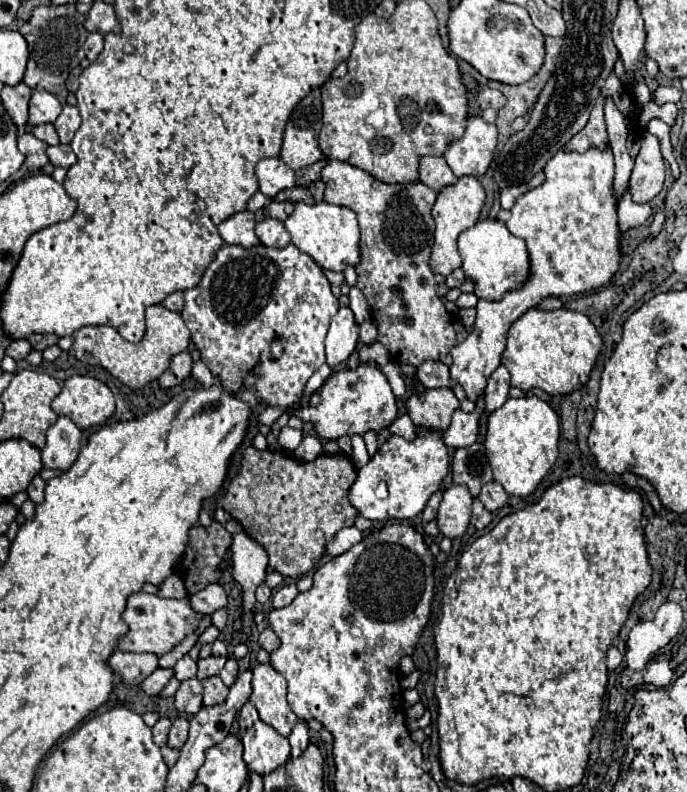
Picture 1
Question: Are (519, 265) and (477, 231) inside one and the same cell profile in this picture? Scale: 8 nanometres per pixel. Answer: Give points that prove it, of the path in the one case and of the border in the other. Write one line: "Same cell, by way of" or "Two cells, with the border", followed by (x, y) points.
Same cell, by way of (498, 250)

